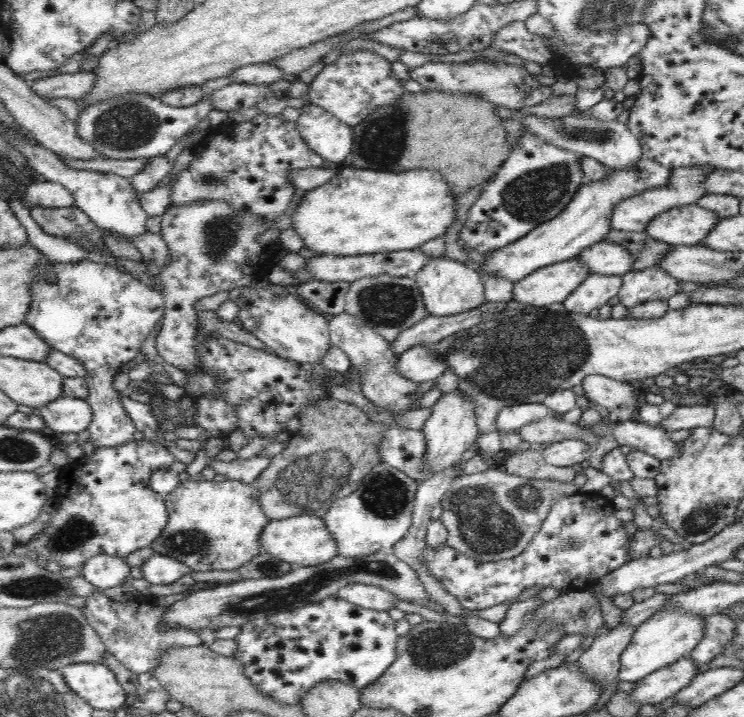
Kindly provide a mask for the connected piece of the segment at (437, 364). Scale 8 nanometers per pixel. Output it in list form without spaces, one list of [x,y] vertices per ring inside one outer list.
[[[431,344],[414,346],[398,355],[395,370],[410,382],[428,382],[442,376],[447,362],[431,354]]]

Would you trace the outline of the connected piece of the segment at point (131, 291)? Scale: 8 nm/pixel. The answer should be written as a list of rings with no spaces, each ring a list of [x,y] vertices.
[[[90,260],[68,263],[56,261],[51,265],[38,265],[33,270],[33,274],[35,274],[35,281],[32,286],[32,304],[25,314],[24,323],[31,326],[51,348],[75,358],[84,367],[84,380],[88,385],[88,396],[85,400],[93,412],[88,428],[89,441],[95,447],[113,447],[134,441],[134,434],[137,432],[136,425],[126,413],[120,401],[119,392],[112,387],[112,380],[121,372],[120,368],[124,364],[130,360],[136,360],[142,344],[162,320],[165,312],[162,292],[144,285],[142,281],[133,278],[130,273],[124,273],[120,269],[116,270],[116,267],[106,263]]]

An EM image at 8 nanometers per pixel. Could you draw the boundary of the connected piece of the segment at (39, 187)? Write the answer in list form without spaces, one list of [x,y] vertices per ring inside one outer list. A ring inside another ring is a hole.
[[[41,180],[32,183],[25,191],[24,206],[40,206],[44,209],[73,207],[74,196],[62,184]]]

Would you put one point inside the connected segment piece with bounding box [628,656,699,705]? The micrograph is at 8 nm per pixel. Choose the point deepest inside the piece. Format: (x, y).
(665, 683)

